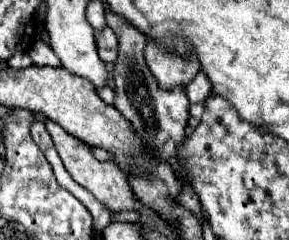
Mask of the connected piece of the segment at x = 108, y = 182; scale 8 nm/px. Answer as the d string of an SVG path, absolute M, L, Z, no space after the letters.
M47 119L45 121L45 127L53 139L53 145L65 165L65 169L69 171L69 175L79 183L83 185L87 191L91 191L105 207L109 207L111 211L131 211L135 207L135 195L129 187L129 181L127 181L127 175L123 169L119 169L113 161L97 161L91 153L91 147L83 141L79 141L77 137L73 137L71 133L67 133L61 125L57 125L55 121Z

